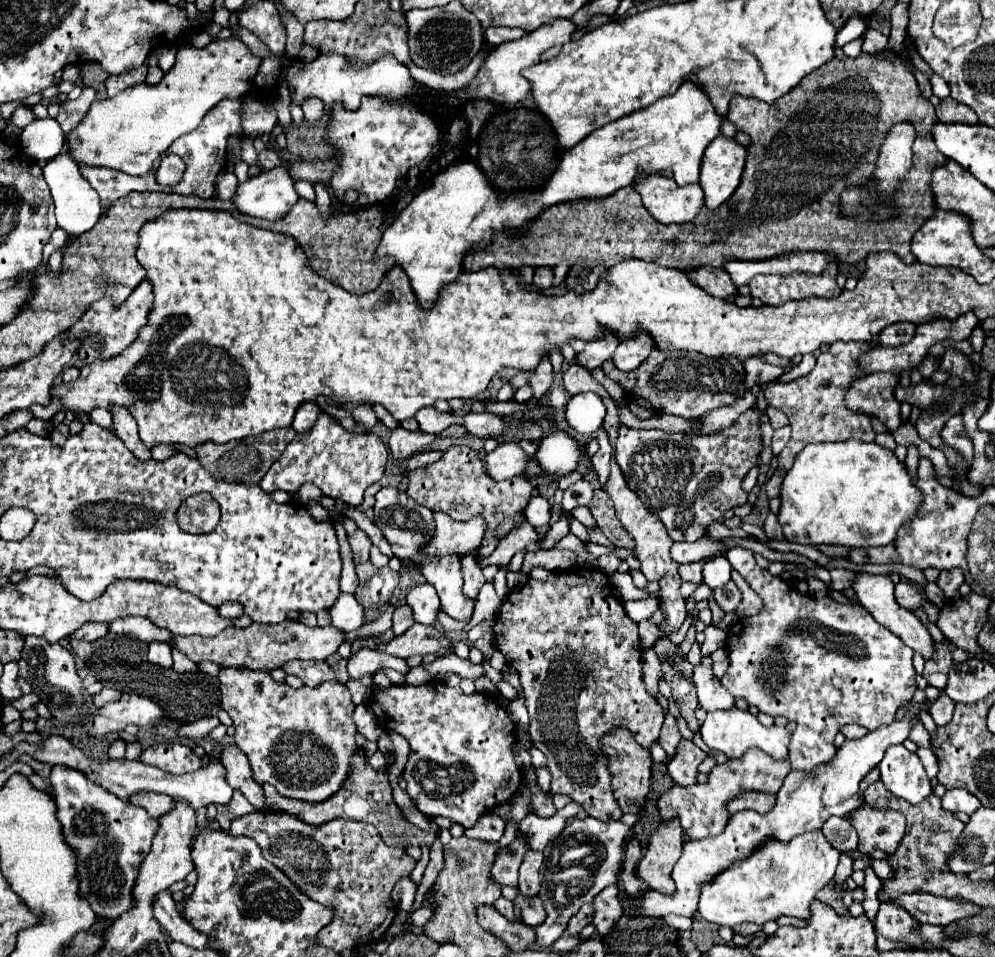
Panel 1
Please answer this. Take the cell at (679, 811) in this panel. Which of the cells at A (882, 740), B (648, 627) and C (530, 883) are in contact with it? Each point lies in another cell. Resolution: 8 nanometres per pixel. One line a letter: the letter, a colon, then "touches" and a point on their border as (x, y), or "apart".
A: touches (712, 836)
B: apart
C: apart

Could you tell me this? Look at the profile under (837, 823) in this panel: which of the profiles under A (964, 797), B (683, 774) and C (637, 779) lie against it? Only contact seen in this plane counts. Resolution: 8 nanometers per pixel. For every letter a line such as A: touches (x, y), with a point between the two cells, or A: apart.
A: apart
B: apart
C: apart

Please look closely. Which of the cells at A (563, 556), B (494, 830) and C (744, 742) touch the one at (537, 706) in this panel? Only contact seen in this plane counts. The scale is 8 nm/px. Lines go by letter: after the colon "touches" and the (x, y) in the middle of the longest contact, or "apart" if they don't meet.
A: touches (564, 570)
B: apart
C: apart

